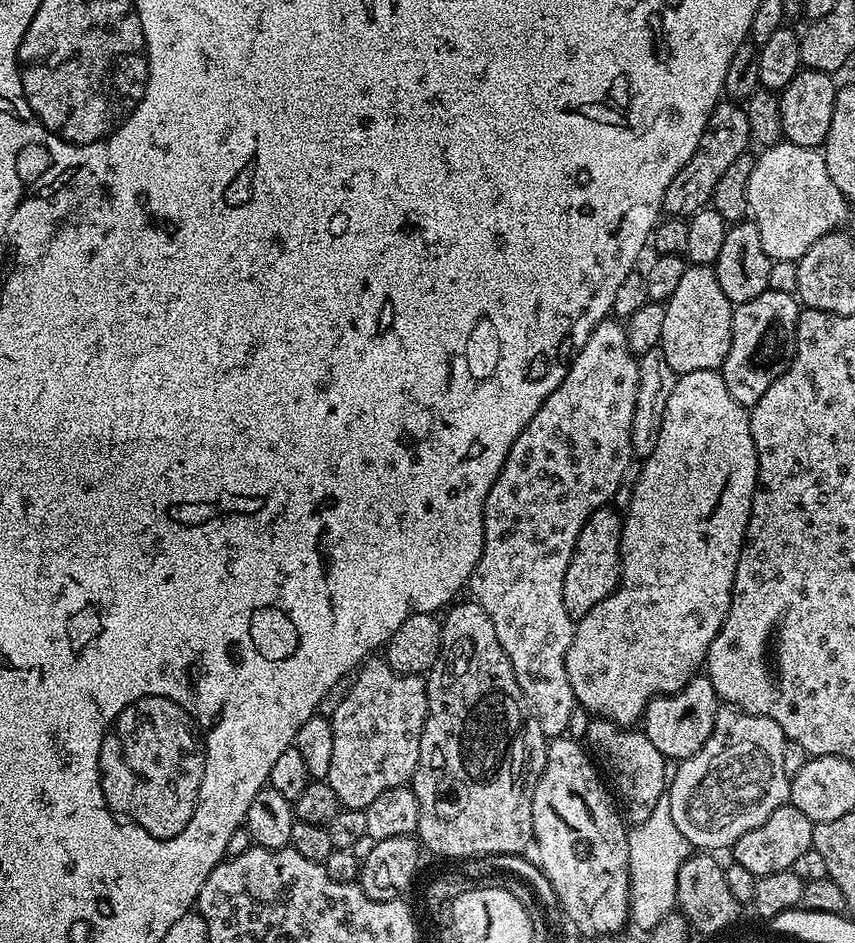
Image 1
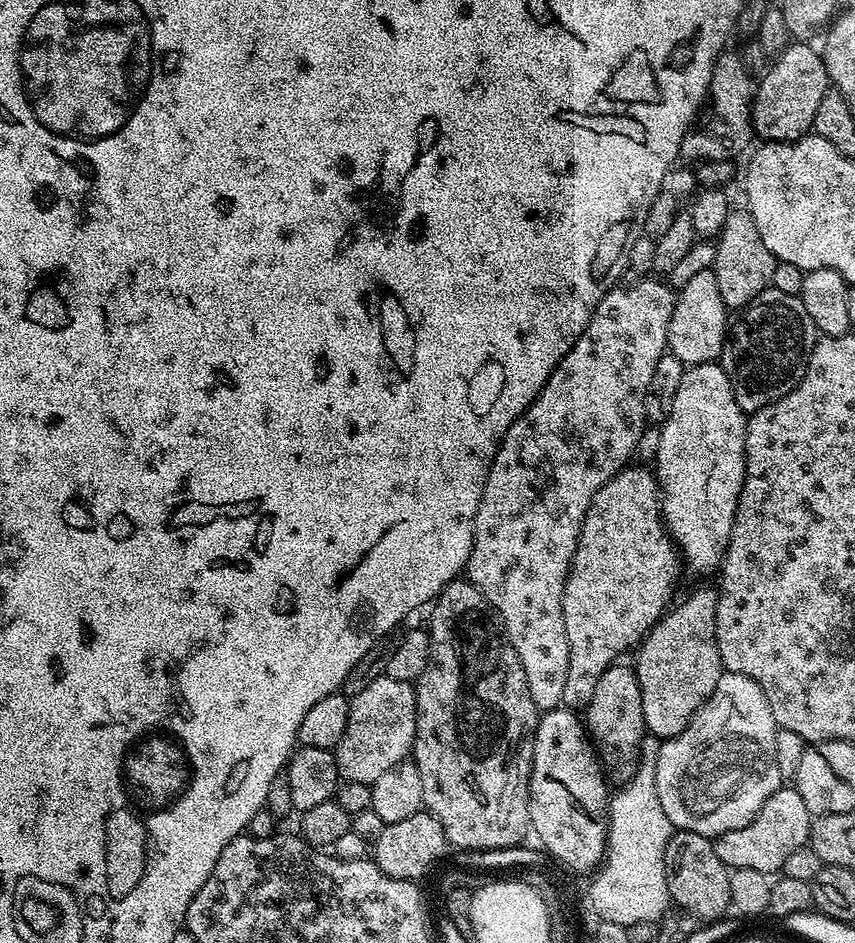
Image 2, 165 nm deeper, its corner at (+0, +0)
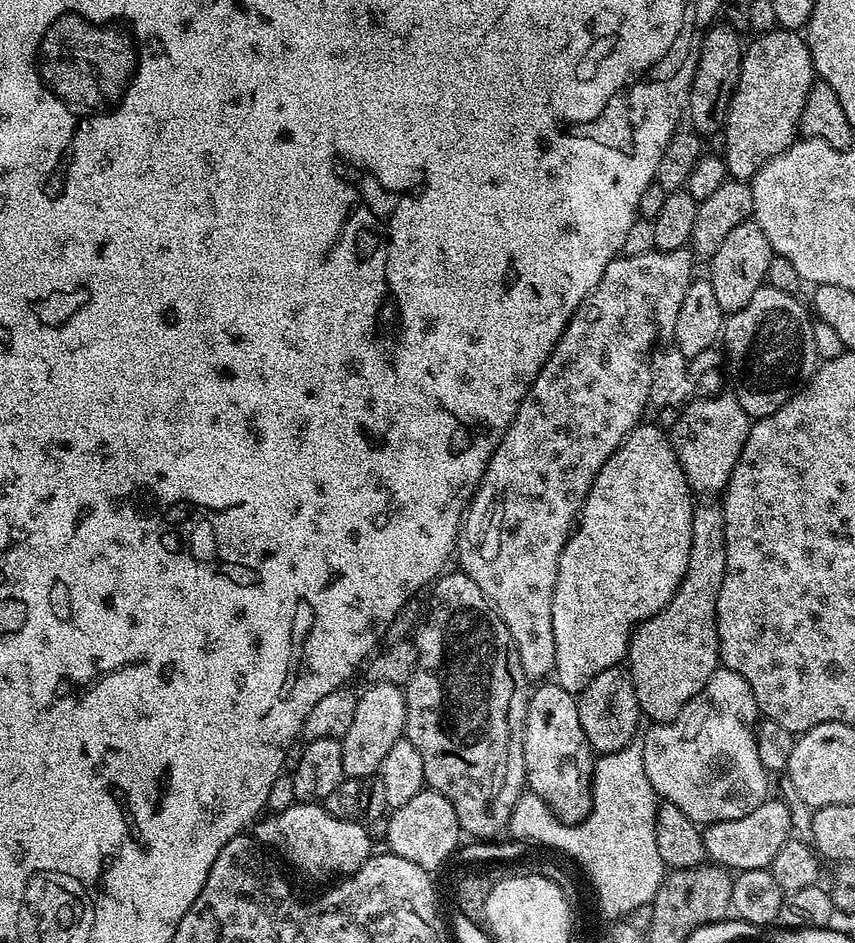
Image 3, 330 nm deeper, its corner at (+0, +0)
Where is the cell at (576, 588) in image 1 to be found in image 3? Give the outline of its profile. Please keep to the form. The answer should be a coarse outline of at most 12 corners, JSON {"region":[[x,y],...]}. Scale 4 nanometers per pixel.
{"region":[[637,424],[558,562],[554,680],[623,665],[674,598],[694,493]]}

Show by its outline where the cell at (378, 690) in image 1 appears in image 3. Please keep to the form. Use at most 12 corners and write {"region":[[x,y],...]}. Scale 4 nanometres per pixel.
{"region":[[368,684],[342,746],[345,777],[377,775],[404,736],[404,688]]}

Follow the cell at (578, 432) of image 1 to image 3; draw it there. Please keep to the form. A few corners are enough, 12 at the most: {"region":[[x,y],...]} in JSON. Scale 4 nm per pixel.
{"region":[[688,248],[611,260],[486,466],[459,567],[530,682],[558,562],[649,407]]}

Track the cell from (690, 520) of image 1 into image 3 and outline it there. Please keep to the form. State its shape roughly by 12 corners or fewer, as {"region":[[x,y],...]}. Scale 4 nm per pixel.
{"region":[[728,390],[693,399],[670,439],[696,494],[723,493],[750,417]]}

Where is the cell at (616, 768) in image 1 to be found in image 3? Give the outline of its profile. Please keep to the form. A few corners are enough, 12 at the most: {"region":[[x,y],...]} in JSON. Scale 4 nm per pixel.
{"region":[[616,665],[579,693],[595,753],[637,737],[642,713],[629,669]]}

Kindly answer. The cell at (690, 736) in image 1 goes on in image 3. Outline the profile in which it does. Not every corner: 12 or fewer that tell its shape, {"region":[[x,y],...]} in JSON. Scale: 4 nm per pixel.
{"region":[[719,503],[692,509],[670,602],[628,643],[641,713],[665,724],[719,667]]}

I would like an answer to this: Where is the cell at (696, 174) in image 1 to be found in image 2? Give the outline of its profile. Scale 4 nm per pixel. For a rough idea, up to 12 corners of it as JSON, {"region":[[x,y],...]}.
{"region":[[739,51],[714,62],[682,138],[691,162],[735,161],[752,131],[754,78]]}

